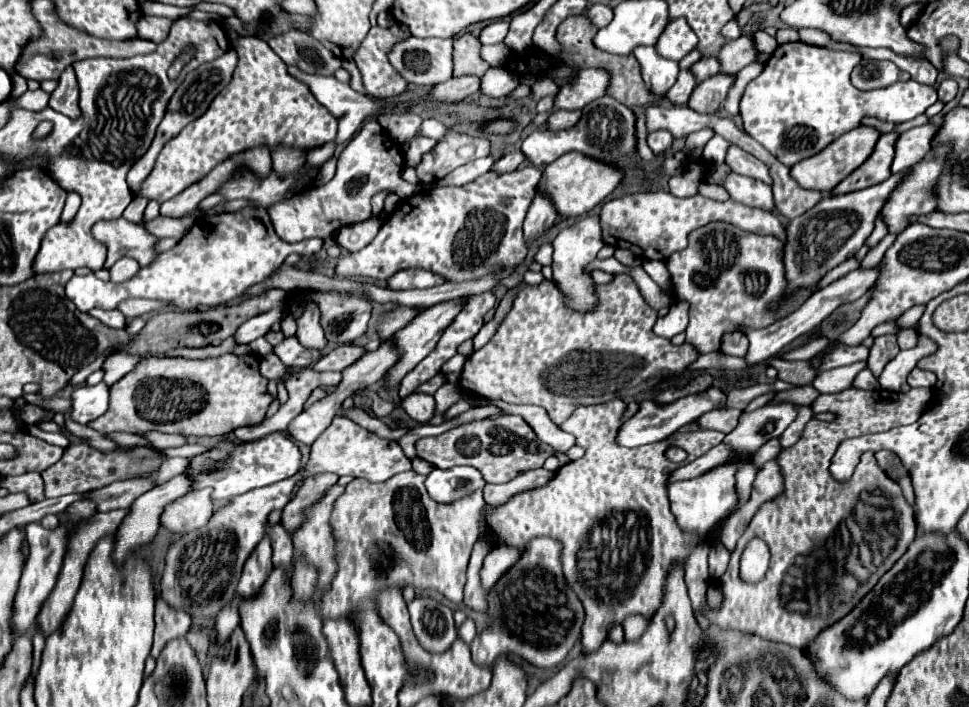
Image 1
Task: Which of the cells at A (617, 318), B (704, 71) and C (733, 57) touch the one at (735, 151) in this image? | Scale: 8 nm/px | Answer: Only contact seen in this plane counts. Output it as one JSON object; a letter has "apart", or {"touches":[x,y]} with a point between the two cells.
{"A":"apart","B":"apart","C":"apart"}

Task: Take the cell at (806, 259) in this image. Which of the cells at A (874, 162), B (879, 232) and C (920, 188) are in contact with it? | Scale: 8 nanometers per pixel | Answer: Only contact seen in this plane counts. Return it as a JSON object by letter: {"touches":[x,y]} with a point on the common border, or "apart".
{"A":{"touches":[861,189]},"B":{"touches":[873,230]},"C":{"touches":[894,191]}}

